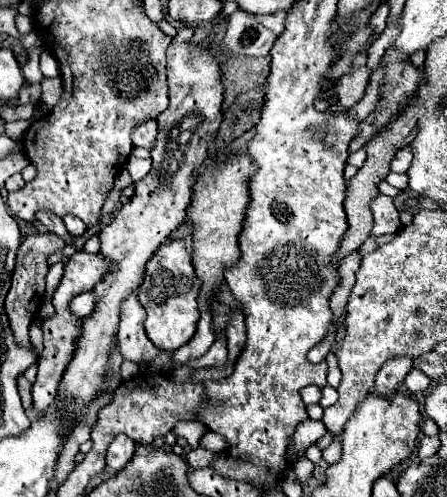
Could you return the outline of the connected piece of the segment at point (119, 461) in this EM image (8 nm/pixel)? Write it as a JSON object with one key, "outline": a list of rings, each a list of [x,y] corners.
{"outline":[[[118,434],[110,446],[108,446],[108,452],[106,452],[106,464],[112,468],[112,470],[122,470],[130,458],[134,456],[134,440],[128,438],[126,434]]]}

